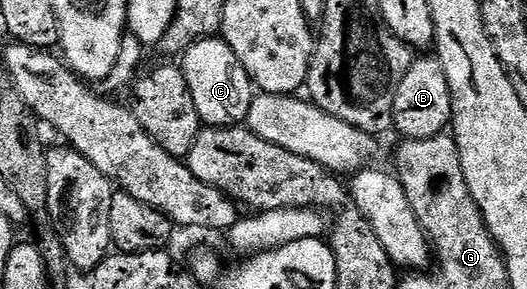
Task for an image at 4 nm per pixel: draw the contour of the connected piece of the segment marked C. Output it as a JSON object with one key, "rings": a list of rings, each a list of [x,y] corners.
{"rings":[[[210,37],[196,41],[183,52],[179,66],[197,115],[206,127],[232,129],[246,121],[253,99],[253,85],[224,39]]]}

